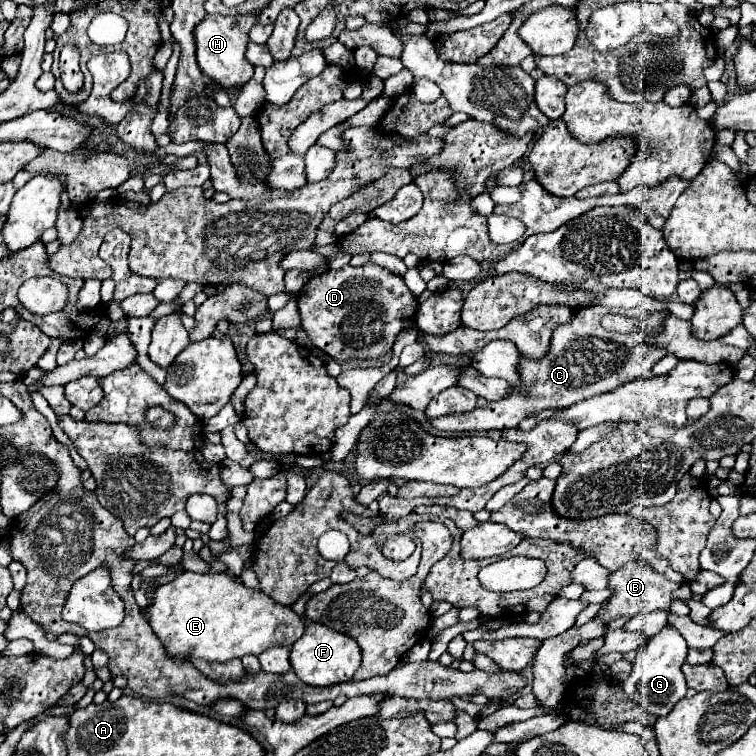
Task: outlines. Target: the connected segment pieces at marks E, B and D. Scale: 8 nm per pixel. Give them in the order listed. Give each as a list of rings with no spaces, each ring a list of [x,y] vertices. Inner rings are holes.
[[[179,573],[173,581],[157,585],[153,601],[143,609],[143,615],[169,657],[195,657],[209,663],[225,663],[247,653],[261,655],[265,649],[279,645],[291,647],[305,629],[303,619],[293,609],[281,607],[267,595],[235,583],[225,573]]]
[[[627,563],[625,567],[621,567],[619,571],[609,575],[609,585],[611,589],[611,597],[601,603],[601,611],[597,615],[597,619],[601,623],[611,623],[613,619],[619,617],[631,617],[631,615],[639,615],[639,613],[651,613],[651,611],[669,611],[669,605],[673,599],[689,599],[691,589],[687,583],[671,583],[667,579],[663,579],[659,573],[655,573],[649,565],[641,565],[641,563]]]
[[[367,263],[363,267],[351,267],[345,265],[339,271],[325,271],[325,275],[317,275],[317,279],[309,279],[305,283],[305,289],[299,295],[299,315],[303,331],[307,333],[309,341],[331,355],[335,361],[345,359],[375,359],[391,351],[393,341],[399,331],[407,327],[415,327],[415,311],[417,311],[417,299],[407,289],[403,277],[389,273],[387,269]]]

